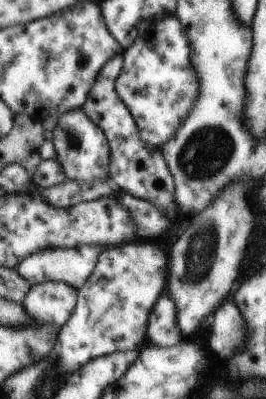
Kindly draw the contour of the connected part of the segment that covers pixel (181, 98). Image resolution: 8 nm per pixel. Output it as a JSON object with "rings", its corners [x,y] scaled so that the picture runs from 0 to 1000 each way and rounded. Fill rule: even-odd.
{"rings":[[[635,40],[620,45],[613,55],[594,55],[568,68],[568,75],[556,78],[545,88],[523,90],[508,100],[508,110],[492,120],[474,120],[477,130],[470,140],[459,140],[462,165],[455,168],[455,180],[436,201],[436,226],[440,241],[462,251],[462,261],[485,271],[508,311],[523,316],[523,341],[538,346],[553,358],[575,361],[583,371],[613,371],[628,356],[654,346],[669,331],[669,321],[684,316],[695,306],[703,288],[714,286],[718,271],[729,268],[733,251],[741,251],[741,231],[748,231],[748,198],[741,195],[741,180],[733,180],[733,168],[726,158],[726,123],[714,113],[714,100],[703,100],[699,68],[658,45],[658,40]]]}

